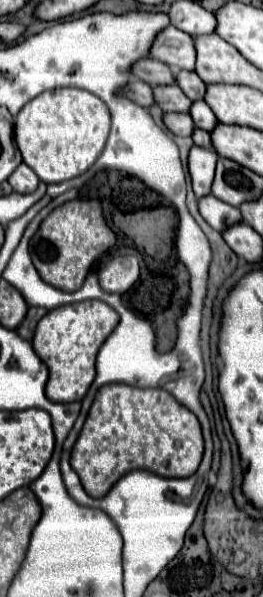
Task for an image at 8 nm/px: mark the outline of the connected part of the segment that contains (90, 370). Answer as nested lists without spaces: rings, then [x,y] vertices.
[[[81,301],[49,311],[35,329],[33,349],[49,367],[49,381],[45,385],[47,399],[57,403],[81,401],[95,379],[95,355],[107,335],[119,323],[119,315],[103,301]]]

